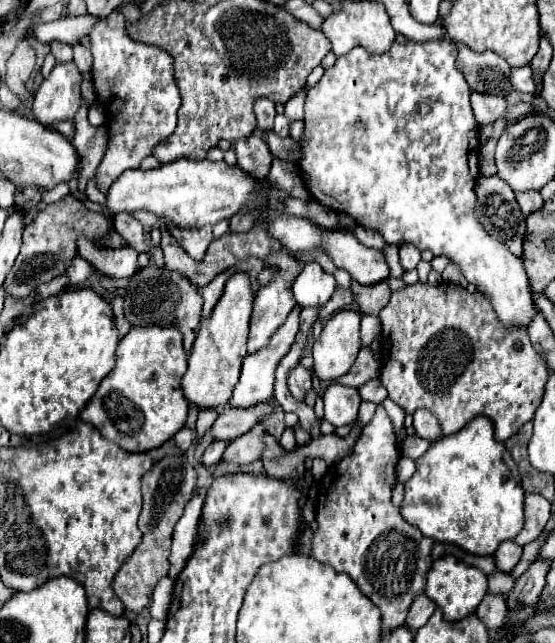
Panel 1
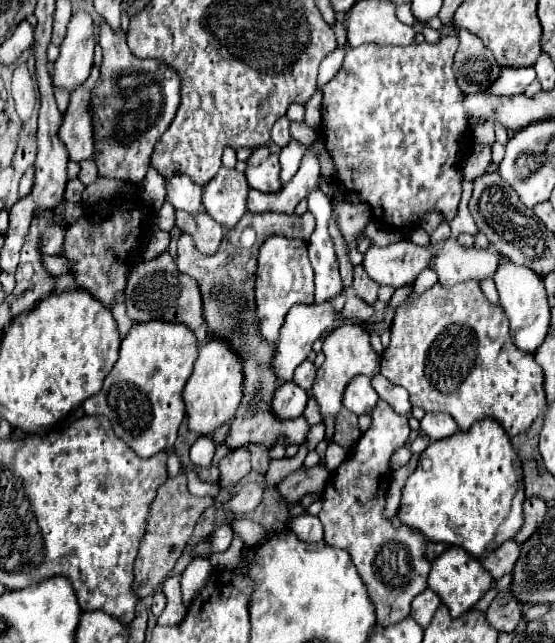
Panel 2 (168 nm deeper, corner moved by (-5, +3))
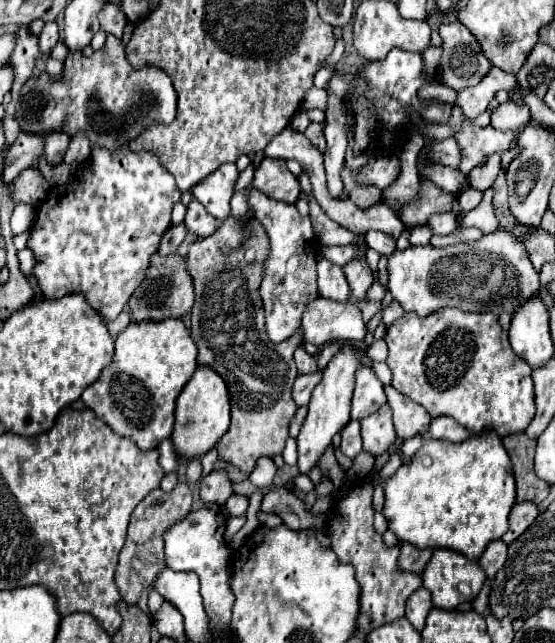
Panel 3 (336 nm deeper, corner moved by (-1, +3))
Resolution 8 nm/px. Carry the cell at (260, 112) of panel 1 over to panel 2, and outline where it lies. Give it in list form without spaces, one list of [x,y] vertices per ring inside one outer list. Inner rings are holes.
[[[287,117],[277,119],[277,123],[275,123],[273,131],[271,131],[271,137],[273,137],[273,143],[279,145],[281,149],[289,145],[289,141],[291,141],[291,133],[289,133],[289,119],[287,119]]]

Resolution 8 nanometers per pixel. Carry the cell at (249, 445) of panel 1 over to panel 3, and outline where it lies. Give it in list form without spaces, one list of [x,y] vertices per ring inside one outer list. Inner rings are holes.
[[[211,471],[201,481],[201,499],[205,503],[223,505],[233,495],[233,481],[227,477],[227,471]]]

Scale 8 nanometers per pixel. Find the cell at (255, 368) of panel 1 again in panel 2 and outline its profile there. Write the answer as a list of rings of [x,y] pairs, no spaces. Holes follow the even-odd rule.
[[[315,303],[315,305],[295,305],[287,317],[285,317],[285,325],[281,329],[281,337],[277,341],[277,355],[273,359],[273,367],[275,373],[281,381],[289,381],[293,379],[293,371],[297,365],[301,365],[309,353],[311,353],[311,345],[321,339],[325,333],[335,329],[335,321],[337,321],[337,309],[329,303]]]

